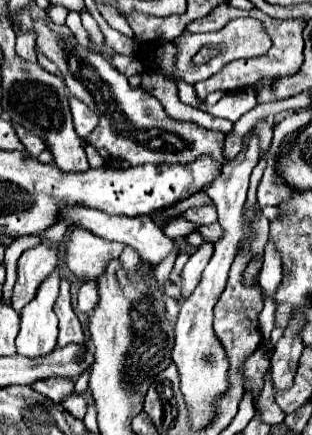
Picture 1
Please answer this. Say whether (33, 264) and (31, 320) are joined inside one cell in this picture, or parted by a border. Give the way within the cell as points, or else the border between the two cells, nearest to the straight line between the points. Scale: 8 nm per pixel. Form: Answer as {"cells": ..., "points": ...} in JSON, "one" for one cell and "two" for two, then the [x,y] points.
{"cells":"two","points":[[21,314],[22,309],[36,297],[40,285],[58,269]]}

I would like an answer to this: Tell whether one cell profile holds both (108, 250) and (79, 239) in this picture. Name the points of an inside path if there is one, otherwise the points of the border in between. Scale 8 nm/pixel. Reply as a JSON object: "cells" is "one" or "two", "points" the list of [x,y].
{"cells":"one","points":[[91,250]]}

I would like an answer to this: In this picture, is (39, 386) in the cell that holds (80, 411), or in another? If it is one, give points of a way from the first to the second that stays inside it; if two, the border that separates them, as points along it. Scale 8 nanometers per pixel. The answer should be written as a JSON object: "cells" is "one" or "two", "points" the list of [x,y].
{"cells":"two","points":[[62,404],[64,402],[64,399],[67,399],[68,397],[70,397],[71,394],[74,393]]}

